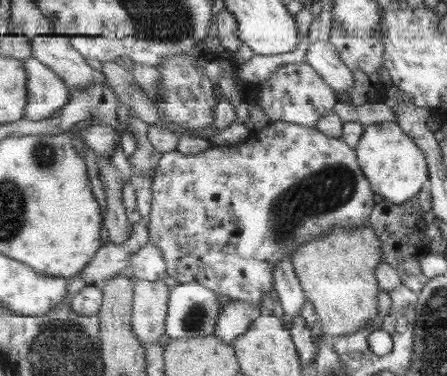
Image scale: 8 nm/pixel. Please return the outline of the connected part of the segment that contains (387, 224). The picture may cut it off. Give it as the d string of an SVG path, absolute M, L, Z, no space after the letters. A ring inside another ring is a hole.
M415 196L401 204L383 199L376 204L374 212L371 213L370 220L367 223L376 231L379 240L381 240L386 261L397 269L399 276L402 278L402 284L415 293L424 287L427 280L419 266L420 258L423 256L427 244L425 230L428 228L428 224L424 222L422 216L423 212L419 208Z

